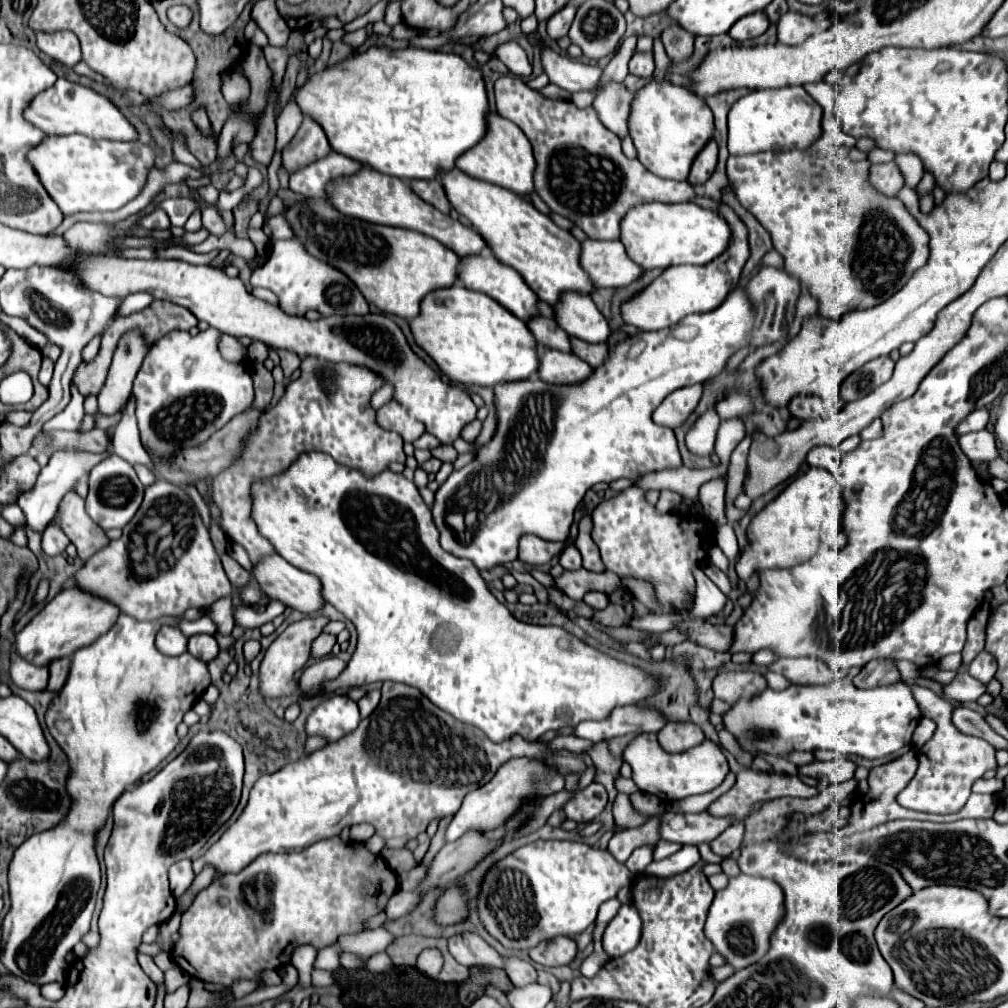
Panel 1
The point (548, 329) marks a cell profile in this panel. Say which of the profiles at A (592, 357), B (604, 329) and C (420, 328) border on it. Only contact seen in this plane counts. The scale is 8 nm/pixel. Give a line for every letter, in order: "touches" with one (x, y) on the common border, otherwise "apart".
A: touches (571, 345)
B: touches (562, 328)
C: touches (532, 334)

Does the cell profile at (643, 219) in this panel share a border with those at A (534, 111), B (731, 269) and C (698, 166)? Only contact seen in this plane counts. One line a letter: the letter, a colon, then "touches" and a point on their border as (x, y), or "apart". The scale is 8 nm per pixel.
A: touches (648, 203)
B: touches (718, 256)
C: apart

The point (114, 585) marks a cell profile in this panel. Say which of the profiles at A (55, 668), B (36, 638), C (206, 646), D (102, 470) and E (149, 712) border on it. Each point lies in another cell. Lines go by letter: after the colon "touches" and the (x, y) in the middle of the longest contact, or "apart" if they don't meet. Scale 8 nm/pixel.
A: apart
B: touches (97, 597)
C: apart
D: touches (137, 509)
E: touches (149, 619)

